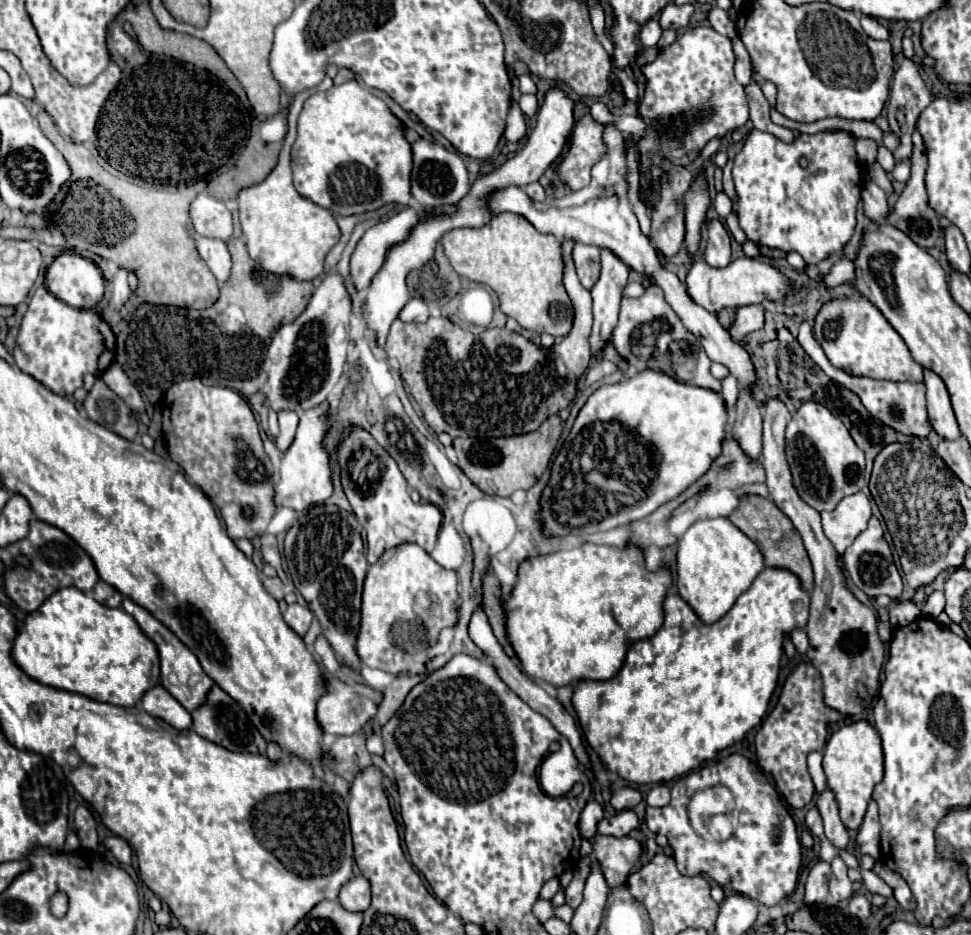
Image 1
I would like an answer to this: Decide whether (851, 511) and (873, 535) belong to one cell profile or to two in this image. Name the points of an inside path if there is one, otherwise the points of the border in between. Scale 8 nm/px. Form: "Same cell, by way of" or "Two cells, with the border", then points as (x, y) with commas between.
Two cells, with the border (842, 554), (867, 529), (872, 516)

